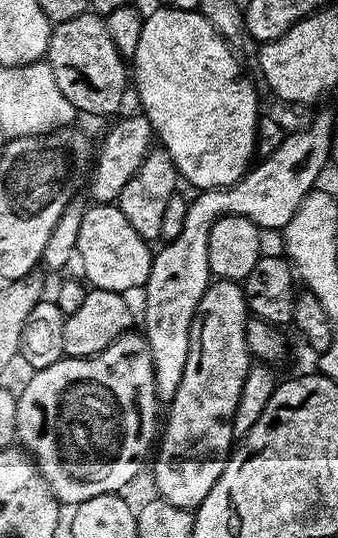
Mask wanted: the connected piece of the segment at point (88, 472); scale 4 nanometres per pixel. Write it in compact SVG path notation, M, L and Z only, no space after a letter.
M135 332L121 334L105 351L92 357L64 357L53 363L53 367L36 369L30 374L27 386L18 390L18 444L27 450L39 474L64 506L74 507L97 495L123 491L152 456L161 425L161 402L155 390L149 343L142 332Z

